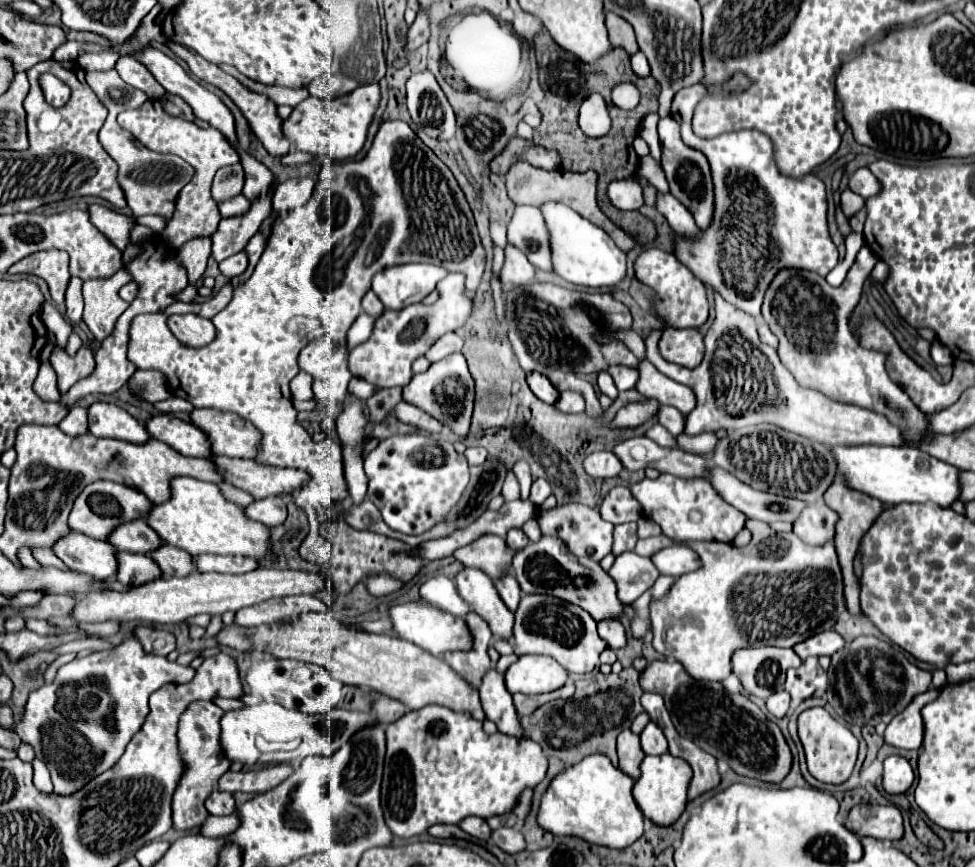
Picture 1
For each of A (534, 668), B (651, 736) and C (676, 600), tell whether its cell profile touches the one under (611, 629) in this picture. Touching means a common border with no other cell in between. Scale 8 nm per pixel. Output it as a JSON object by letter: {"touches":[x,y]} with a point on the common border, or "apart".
{"A":"apart","B":"apart","C":"apart"}

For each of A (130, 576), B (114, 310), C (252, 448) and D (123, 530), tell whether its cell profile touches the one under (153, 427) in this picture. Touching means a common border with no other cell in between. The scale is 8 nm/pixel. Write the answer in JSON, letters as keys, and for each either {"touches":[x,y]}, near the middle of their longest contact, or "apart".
{"A":"apart","B":"apart","C":{"touches":[206,436]},"D":"apart"}

